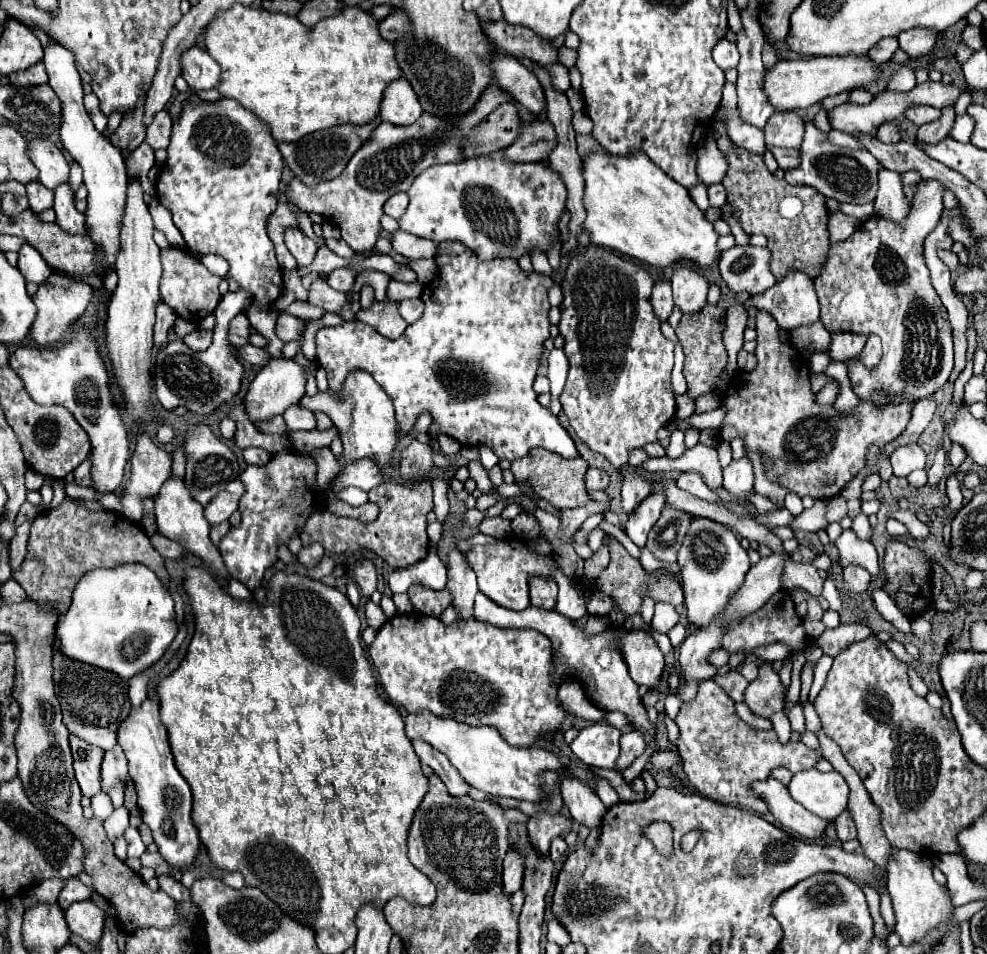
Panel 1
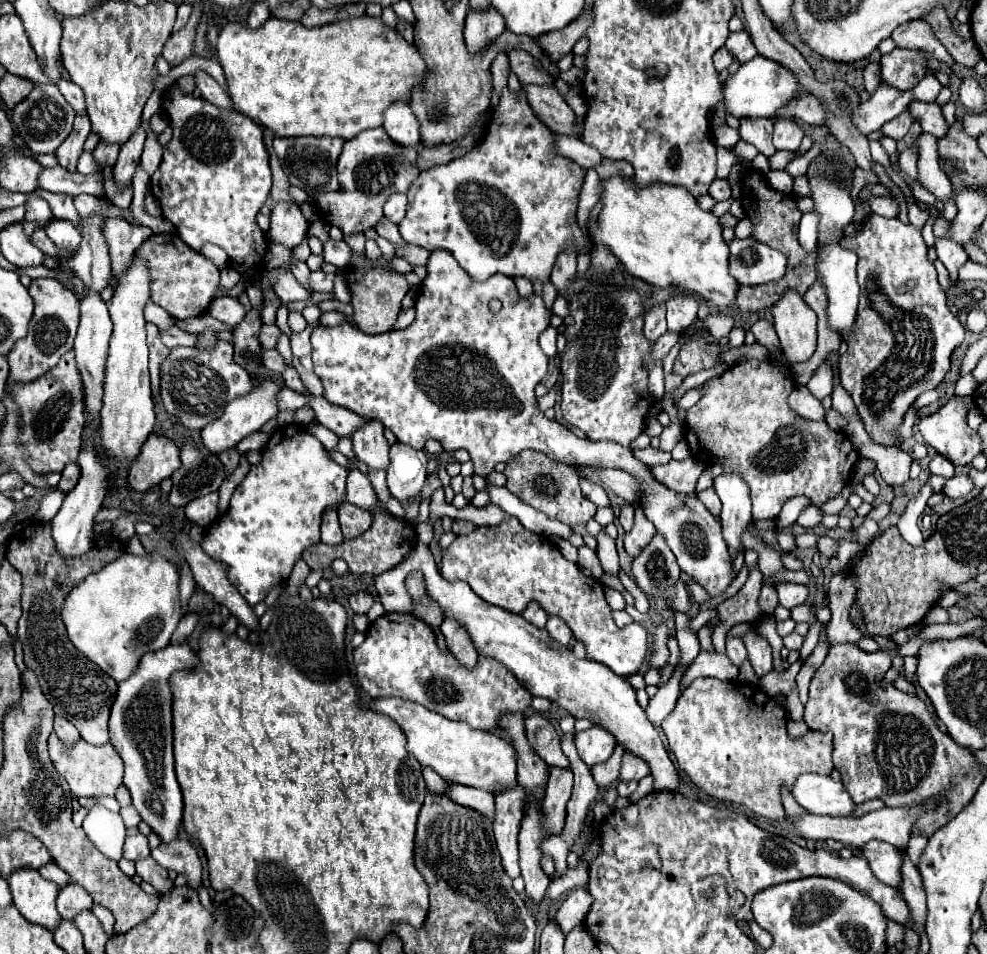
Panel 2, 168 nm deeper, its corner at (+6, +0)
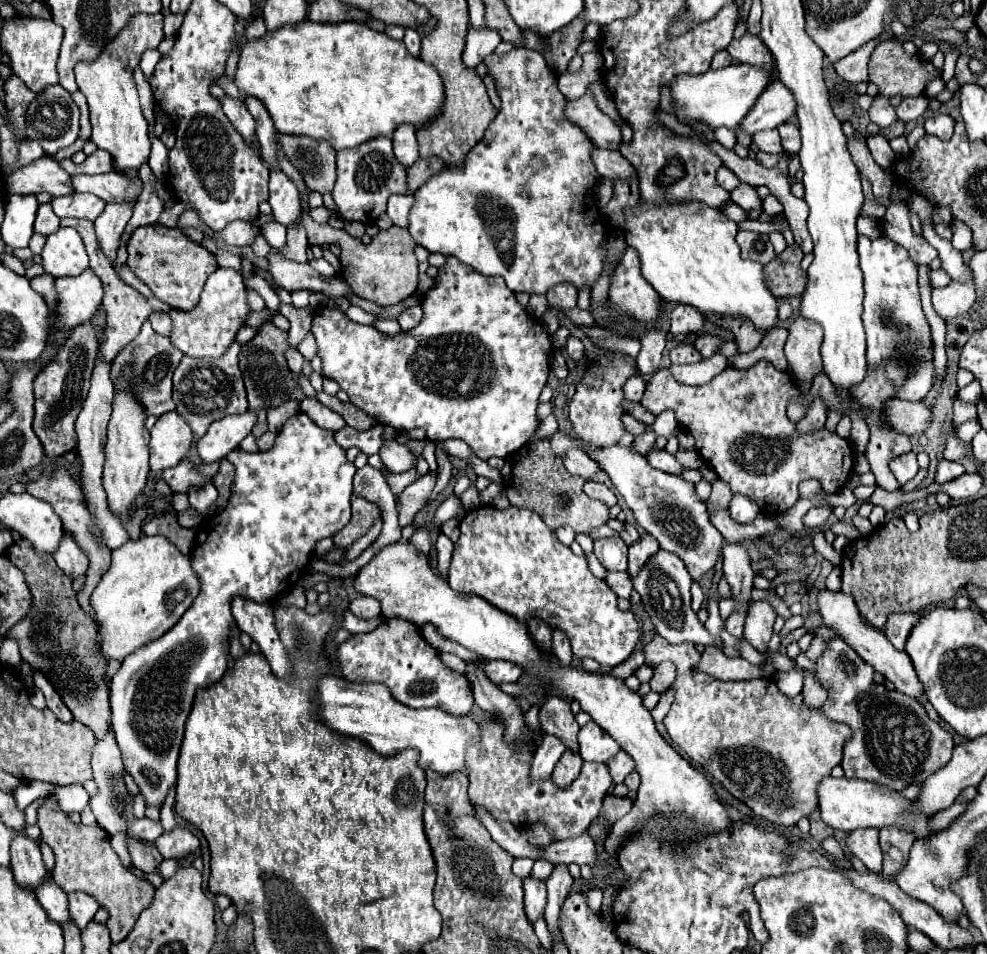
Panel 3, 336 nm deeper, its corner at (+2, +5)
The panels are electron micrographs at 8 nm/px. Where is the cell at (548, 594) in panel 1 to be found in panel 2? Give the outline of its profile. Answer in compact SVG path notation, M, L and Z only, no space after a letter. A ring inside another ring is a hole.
M531 601L521 615L523 615L529 623L533 623L533 625L537 625L537 627L545 627L545 623L547 623L547 613L545 613L545 611L539 607L539 603L535 603L535 601Z

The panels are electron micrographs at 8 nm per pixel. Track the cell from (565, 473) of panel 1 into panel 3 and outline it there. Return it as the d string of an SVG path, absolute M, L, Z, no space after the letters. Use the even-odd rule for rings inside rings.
M547 440L531 442L523 446L523 450L517 450L511 458L505 460L501 474L509 502L517 508L537 512L551 530L557 530L559 526L571 526L575 534L591 534L591 530L599 528L609 520L609 506L589 498L583 492L583 484L587 480L569 474L561 458L553 454L551 444Z

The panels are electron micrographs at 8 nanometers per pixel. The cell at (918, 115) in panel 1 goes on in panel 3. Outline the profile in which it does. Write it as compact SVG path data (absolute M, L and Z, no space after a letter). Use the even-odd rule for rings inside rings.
M933 114L925 120L925 134L939 136L939 140L949 140L953 134L953 118L949 114Z

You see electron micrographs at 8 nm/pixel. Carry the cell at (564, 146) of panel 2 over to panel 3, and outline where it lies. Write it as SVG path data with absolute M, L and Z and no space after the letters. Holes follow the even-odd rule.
M595 148L591 156L593 156L593 162L597 166L597 172L603 178L609 178L609 180L615 180L615 178L629 180L631 176L635 176L635 168L631 166L631 162L625 160L617 150Z

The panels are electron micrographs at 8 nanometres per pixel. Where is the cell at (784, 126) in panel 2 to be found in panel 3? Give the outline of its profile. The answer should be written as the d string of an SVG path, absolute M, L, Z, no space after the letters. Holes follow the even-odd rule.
M781 124L779 128L779 136L781 136L781 144L783 150L787 154L797 154L799 146L801 146L801 138L799 138L799 128L793 124Z

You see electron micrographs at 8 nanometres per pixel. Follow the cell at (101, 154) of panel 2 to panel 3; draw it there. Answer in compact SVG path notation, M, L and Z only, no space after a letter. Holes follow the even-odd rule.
M95 150L91 156L87 156L87 160L81 166L75 166L69 158L59 162L61 168L69 174L105 174L111 172L111 154L107 154L105 150Z

